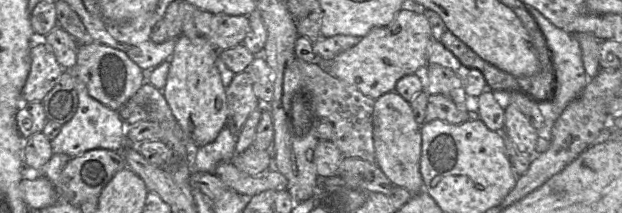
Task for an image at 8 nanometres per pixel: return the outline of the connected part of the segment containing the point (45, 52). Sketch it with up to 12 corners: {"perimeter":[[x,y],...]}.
{"perimeter":[[46,43],[30,50],[22,101],[42,102],[64,69]]}

